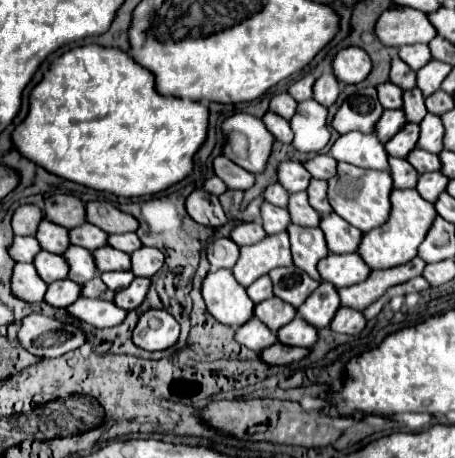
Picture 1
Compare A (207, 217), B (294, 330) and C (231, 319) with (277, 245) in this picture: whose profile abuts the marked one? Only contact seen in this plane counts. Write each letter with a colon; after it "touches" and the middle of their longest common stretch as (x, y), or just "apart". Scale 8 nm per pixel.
A: apart
B: apart
C: touches (236, 279)

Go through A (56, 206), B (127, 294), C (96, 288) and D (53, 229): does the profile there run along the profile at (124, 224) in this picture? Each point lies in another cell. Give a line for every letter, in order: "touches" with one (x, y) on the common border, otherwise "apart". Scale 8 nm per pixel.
A: touches (86, 212)
B: apart
C: apart
D: apart

